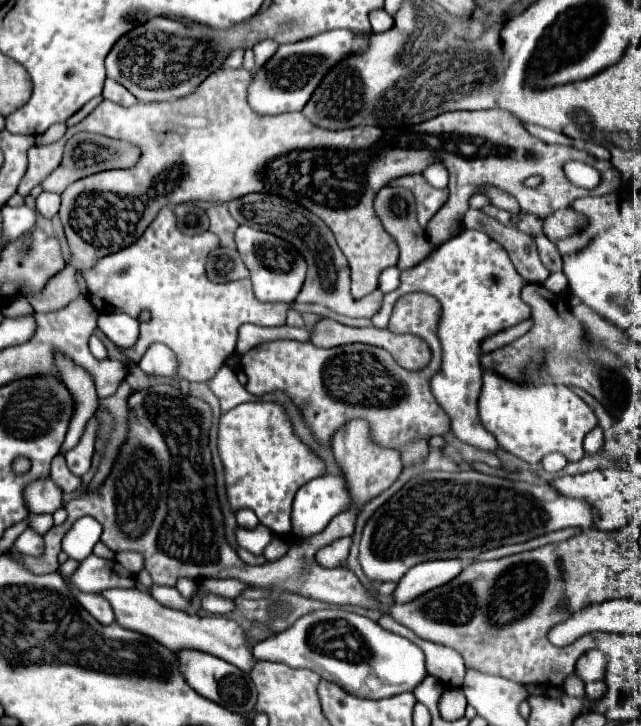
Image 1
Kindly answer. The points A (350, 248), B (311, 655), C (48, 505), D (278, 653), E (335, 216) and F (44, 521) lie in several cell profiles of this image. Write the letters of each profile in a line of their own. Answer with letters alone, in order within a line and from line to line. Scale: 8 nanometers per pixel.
A E
B D
C
F

